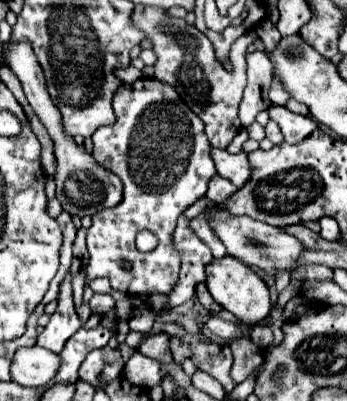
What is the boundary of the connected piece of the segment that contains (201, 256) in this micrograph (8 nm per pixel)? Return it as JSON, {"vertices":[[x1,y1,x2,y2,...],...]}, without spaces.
{"vertices":[[183,216,179,218,177,228,173,232,173,248,177,248,177,254,181,256,181,270,173,292,167,296,169,304,161,312,169,312,175,306,187,302,195,294,195,286,199,282,205,282,205,268,213,260,209,246,203,244,189,230,189,220,185,220]]}

